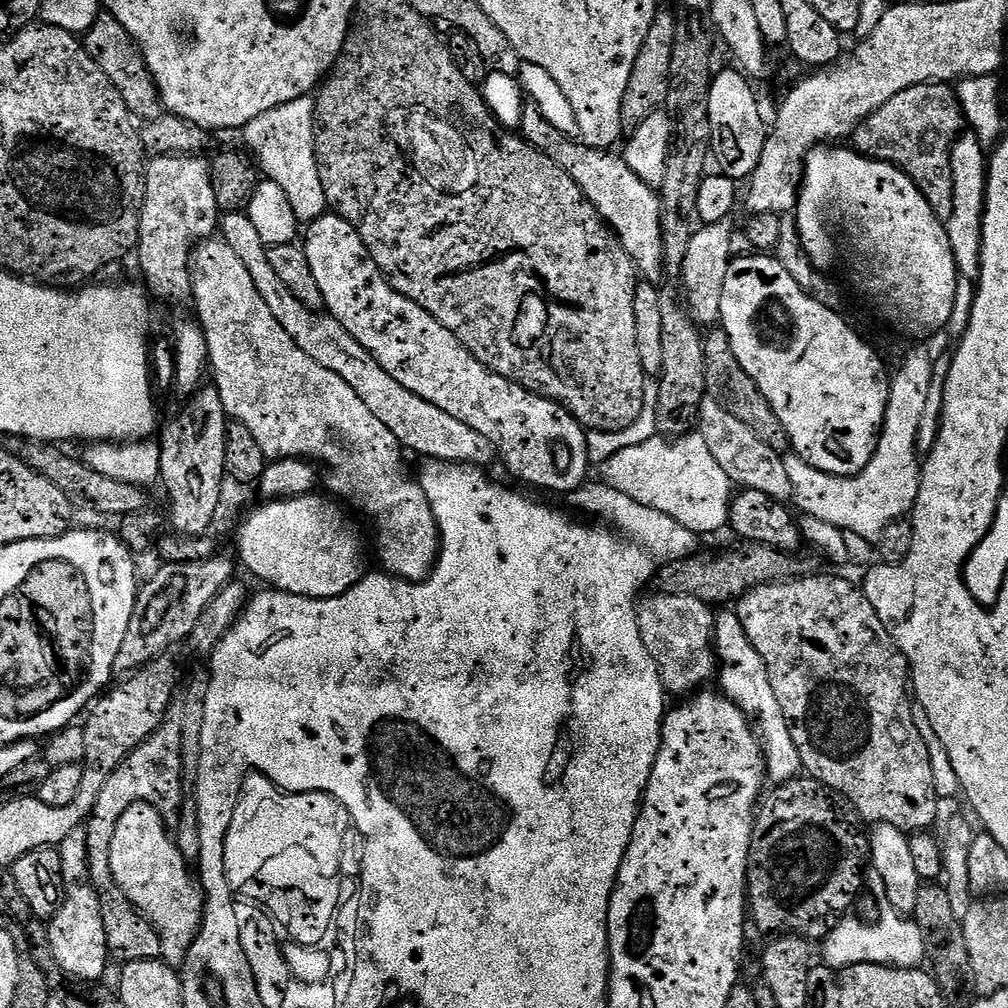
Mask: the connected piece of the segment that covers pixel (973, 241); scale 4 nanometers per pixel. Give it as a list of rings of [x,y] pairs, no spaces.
[[[965,131],[956,139],[956,145],[952,147],[950,166],[954,178],[954,214],[946,222],[948,237],[950,238],[950,250],[956,259],[956,270],[961,277],[964,276],[971,282],[980,279],[980,255],[982,254],[982,222],[984,221],[984,203],[986,202],[986,186],[988,185],[988,162],[985,145],[981,144],[979,138],[971,132]]]

